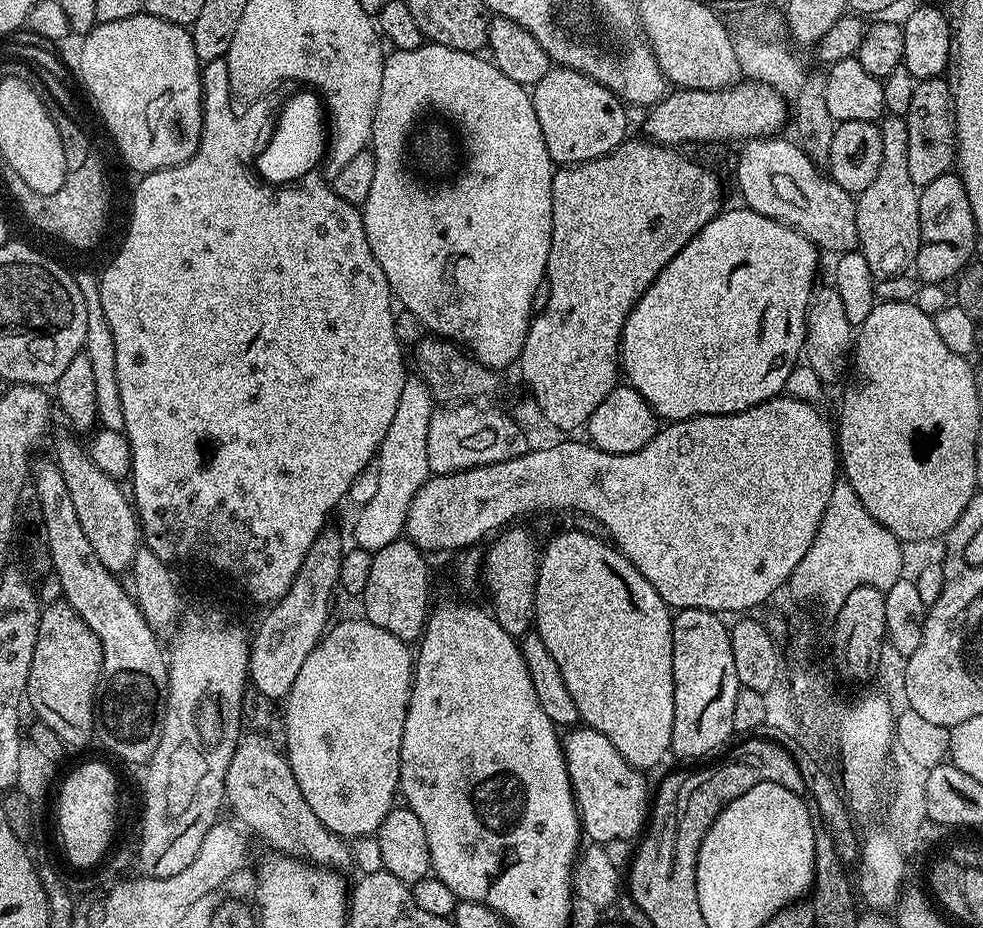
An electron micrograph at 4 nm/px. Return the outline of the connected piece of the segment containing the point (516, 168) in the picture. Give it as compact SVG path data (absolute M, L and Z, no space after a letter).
M425 42L414 50L393 51L385 59L382 70L382 94L378 94L378 110L374 114L370 150L374 154L374 182L370 185L370 198L362 205L364 229L370 242L370 250L386 274L393 297L402 303L403 311L414 314L429 333L451 340L463 346L475 359L493 370L501 370L507 364L515 365L526 340L528 326L534 315L532 299L534 286L546 279L548 255L552 241L552 173L554 165L542 138L542 126L538 126L538 114L534 114L532 97L523 84L514 82L498 70L491 59L474 52L454 50Z

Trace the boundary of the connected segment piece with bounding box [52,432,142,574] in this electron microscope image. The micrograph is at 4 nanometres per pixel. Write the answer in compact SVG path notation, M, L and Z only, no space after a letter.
M58 432L52 444L53 461L66 482L67 492L78 514L79 524L86 538L90 539L99 560L113 574L124 573L131 567L137 550L140 547L141 531L135 509L128 499L127 493L122 492L113 477L92 461L91 455L76 442L75 438L66 433Z

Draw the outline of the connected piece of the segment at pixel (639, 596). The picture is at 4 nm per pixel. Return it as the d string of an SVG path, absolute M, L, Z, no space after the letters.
M560 532L548 545L543 545L538 556L536 570L536 619L534 630L546 642L546 650L550 650L554 662L558 662L558 670L562 670L562 679L566 682L566 690L570 690L570 698L574 698L574 706L578 706L581 721L587 727L598 730L614 742L614 750L626 758L628 764L635 768L649 770L665 755L669 755L674 730L674 674L672 673L672 617L668 603L646 582L646 578L630 561L607 539L599 540L588 532Z

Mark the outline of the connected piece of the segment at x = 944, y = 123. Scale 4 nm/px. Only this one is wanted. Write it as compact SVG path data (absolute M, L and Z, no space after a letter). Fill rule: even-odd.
M947 79L922 80L914 90L914 99L910 102L907 114L908 122L908 153L906 162L910 169L910 182L914 182L917 189L925 188L934 178L942 178L957 163L956 158L956 107L952 104L952 86Z

